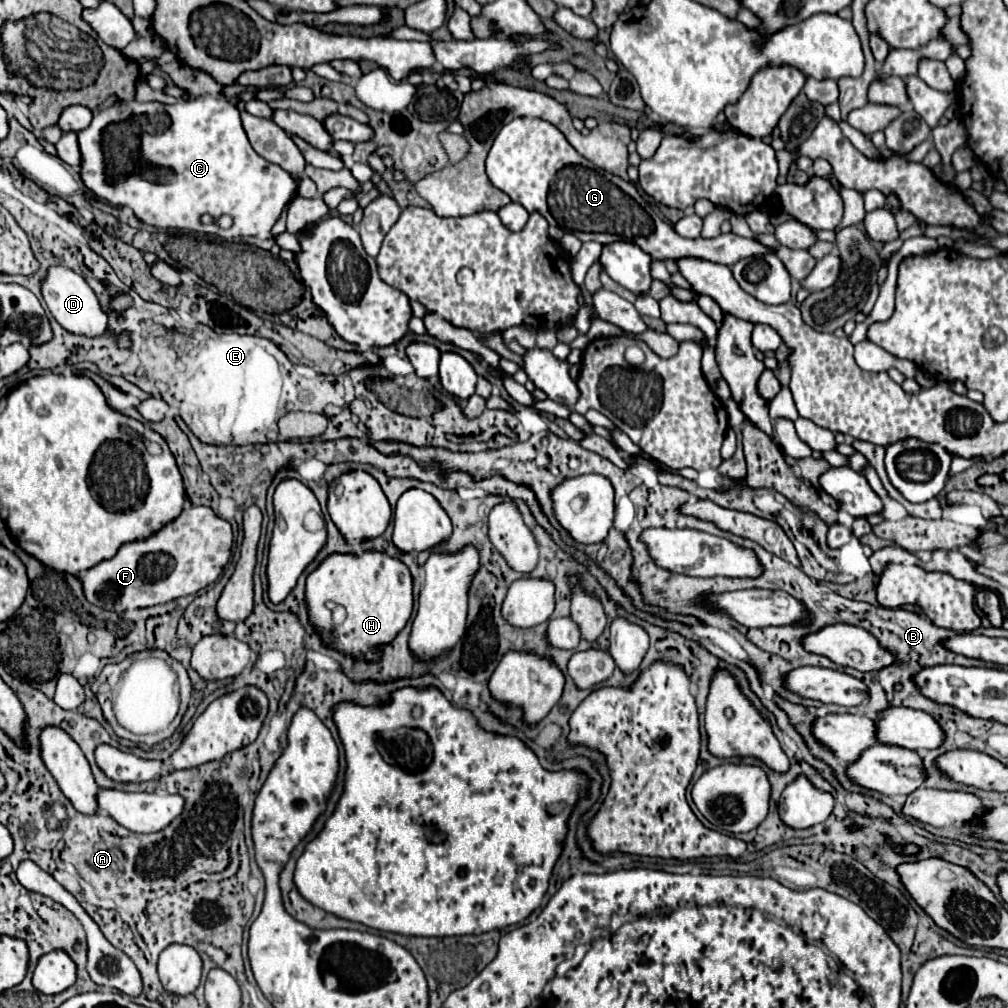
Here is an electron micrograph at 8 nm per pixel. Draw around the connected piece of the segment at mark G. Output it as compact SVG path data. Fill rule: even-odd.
M515 118L495 136L485 168L493 186L503 190L513 202L519 202L527 212L539 212L551 226L559 226L567 232L617 234L619 240L637 244L655 260L701 258L731 266L749 256L775 252L757 240L733 232L711 240L681 238L673 226L661 218L655 206L637 200L633 194L637 188L631 182L623 182L619 176L595 168L577 154L579 152L553 124L541 118Z

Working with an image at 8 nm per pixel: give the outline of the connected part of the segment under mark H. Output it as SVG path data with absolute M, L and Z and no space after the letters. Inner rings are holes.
M365 552L361 556L331 554L307 576L305 600L309 624L325 644L325 638L331 632L331 610L327 608L327 602L341 604L347 610L347 618L339 626L339 652L359 662L379 662L383 656L381 648L391 644L411 618L411 586L409 568L395 558L389 558L385 552Z

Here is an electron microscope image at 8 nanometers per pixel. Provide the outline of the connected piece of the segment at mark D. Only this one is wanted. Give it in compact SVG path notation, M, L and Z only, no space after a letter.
M65 266L49 268L49 274L47 274L45 282L43 282L43 298L45 298L51 314L55 316L55 320L67 332L87 336L87 338L99 338L99 336L107 334L107 330L109 330L109 314L107 314L107 310L101 308L99 298L95 296L91 286L83 280L83 276L79 276L71 268L65 268Z

